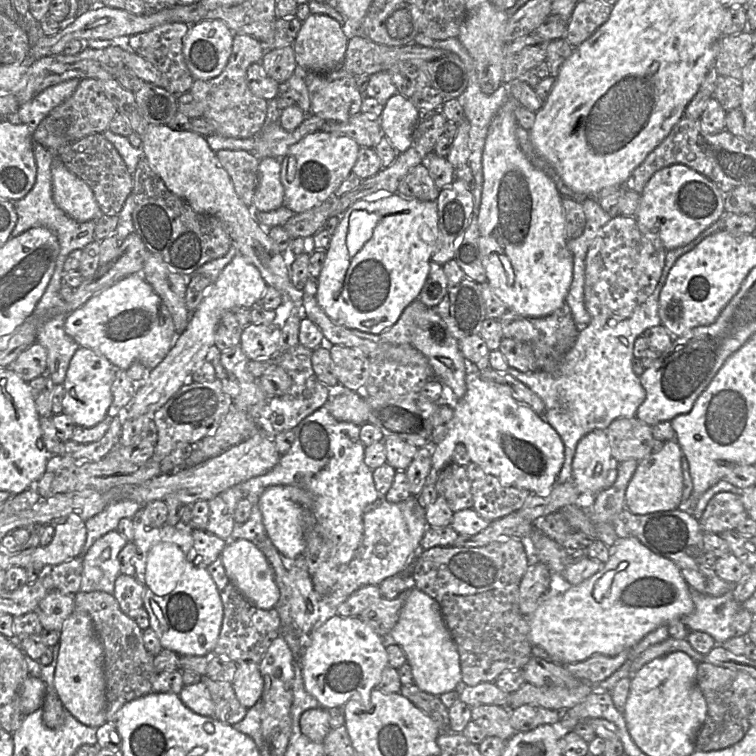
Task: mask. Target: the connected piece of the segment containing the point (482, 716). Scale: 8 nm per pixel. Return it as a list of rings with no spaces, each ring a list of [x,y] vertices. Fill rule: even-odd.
[[[477,705],[471,708],[471,721],[479,725],[487,736],[508,740],[516,731],[511,725],[510,710],[496,705]]]

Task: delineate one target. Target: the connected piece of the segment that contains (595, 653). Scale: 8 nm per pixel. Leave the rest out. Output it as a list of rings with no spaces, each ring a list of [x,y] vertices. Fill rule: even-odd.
[[[635,537],[619,538],[612,547],[609,559],[597,574],[537,605],[529,619],[528,640],[532,646],[542,648],[552,661],[560,664],[614,656],[630,650],[657,627],[668,625],[673,619],[681,619],[692,613],[693,609],[690,588],[671,560],[655,554]]]

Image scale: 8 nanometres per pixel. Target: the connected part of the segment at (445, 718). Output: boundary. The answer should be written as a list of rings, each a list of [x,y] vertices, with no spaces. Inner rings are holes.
[[[414,683],[402,685],[400,693],[434,721],[439,735],[452,733],[448,708],[442,703],[439,696],[422,691]]]

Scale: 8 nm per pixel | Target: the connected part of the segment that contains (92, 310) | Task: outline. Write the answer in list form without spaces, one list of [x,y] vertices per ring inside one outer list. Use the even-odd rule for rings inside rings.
[[[141,274],[127,276],[92,296],[83,306],[66,316],[64,330],[80,347],[105,356],[119,370],[127,370],[134,363],[141,363],[151,371],[161,362],[178,335],[168,307]]]

